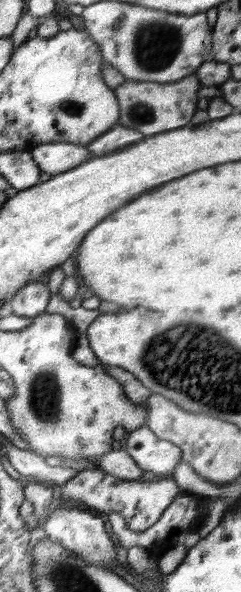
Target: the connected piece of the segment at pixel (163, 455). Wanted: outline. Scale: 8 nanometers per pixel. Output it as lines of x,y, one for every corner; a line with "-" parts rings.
145,424
129,433
127,454
145,471
156,475
171,474
181,462
181,449
174,443
156,437

